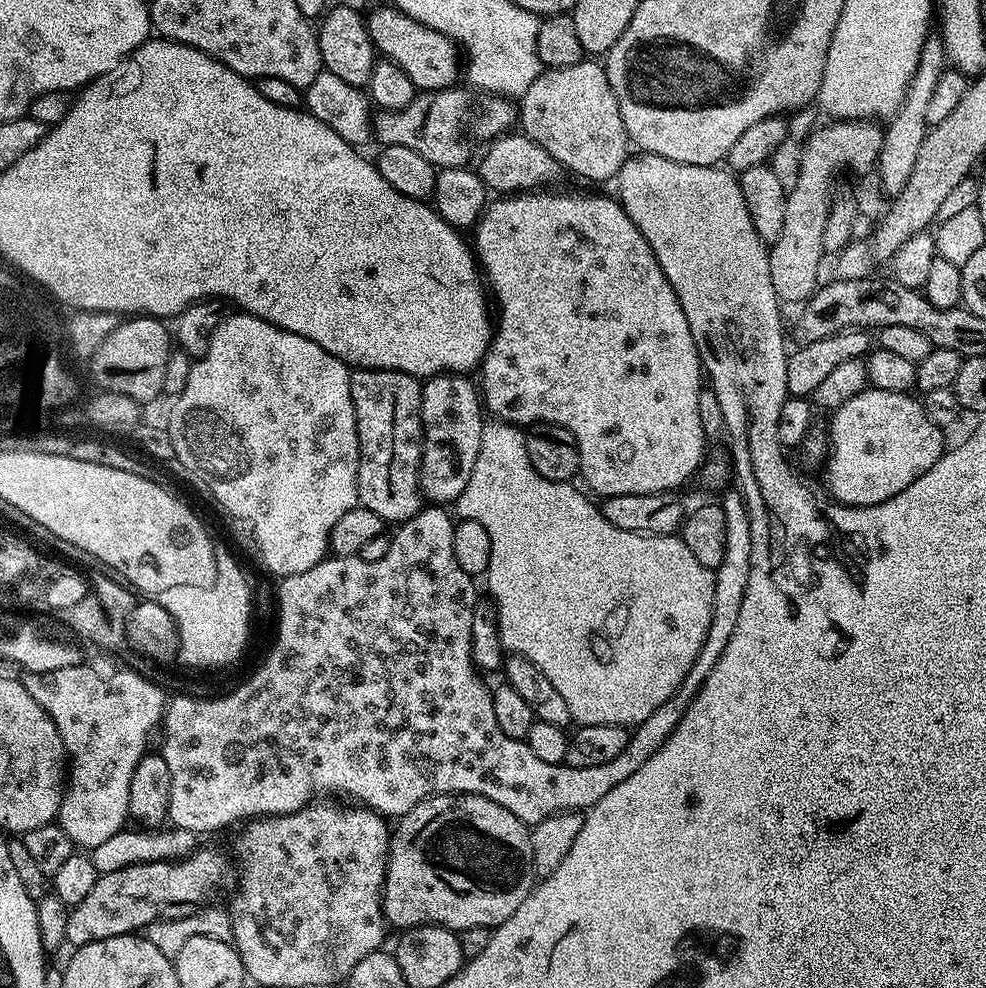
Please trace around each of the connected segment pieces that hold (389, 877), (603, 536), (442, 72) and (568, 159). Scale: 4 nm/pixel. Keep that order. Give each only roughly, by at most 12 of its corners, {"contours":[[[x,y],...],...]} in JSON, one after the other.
{"contours":[[[469,792],[399,817],[396,930],[497,928],[534,887],[529,825]],[[492,422],[454,502],[505,653],[577,725],[686,678],[715,571]],[[395,6],[366,16],[377,53],[421,93],[462,76],[455,40]],[[595,59],[541,71],[518,124],[561,169],[608,180],[628,131]]]}

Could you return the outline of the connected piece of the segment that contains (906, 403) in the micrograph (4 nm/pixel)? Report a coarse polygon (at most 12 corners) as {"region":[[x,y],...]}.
{"region":[[869,386],[831,413],[827,495],[886,502],[944,455],[907,392]]}

